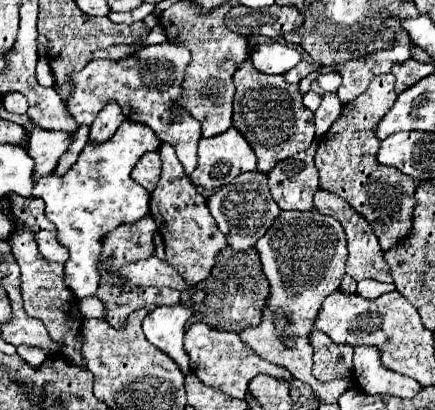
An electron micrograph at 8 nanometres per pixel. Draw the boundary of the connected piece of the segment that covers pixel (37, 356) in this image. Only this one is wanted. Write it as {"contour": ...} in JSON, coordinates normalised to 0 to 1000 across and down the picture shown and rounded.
{"contour":[[[41,841],[37,846],[37,861],[60,880],[60,885],[69,885],[69,890],[78,890],[78,895],[87,895],[97,880],[106,880],[106,861],[97,856],[97,851],[87,851],[87,846],[64,846],[64,841]]]}

